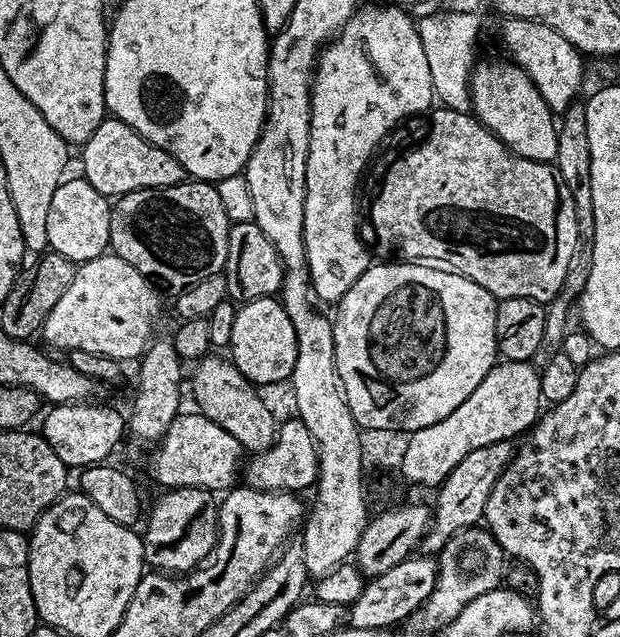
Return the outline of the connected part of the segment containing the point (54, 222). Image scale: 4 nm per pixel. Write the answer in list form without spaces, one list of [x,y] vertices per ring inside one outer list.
[[[84,177],[70,178],[60,184],[50,203],[46,223],[47,249],[79,264],[94,260],[109,249],[112,206],[106,195],[98,192],[98,188],[91,186]]]

